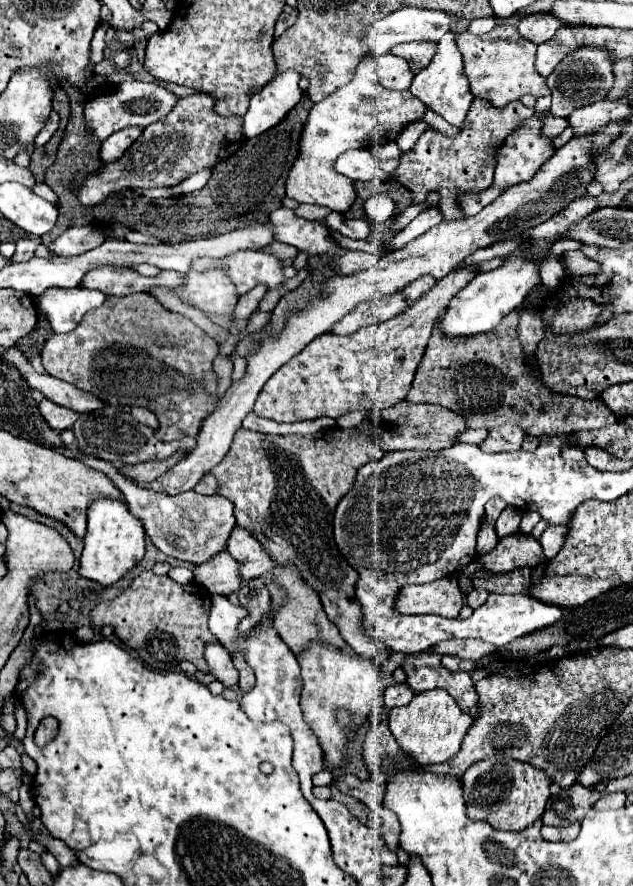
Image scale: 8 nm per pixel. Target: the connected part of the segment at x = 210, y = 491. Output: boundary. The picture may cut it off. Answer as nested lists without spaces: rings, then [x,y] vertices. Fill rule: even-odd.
[[[205,475],[197,485],[195,485],[195,491],[201,493],[201,495],[215,495],[217,491],[217,481],[209,475]]]

